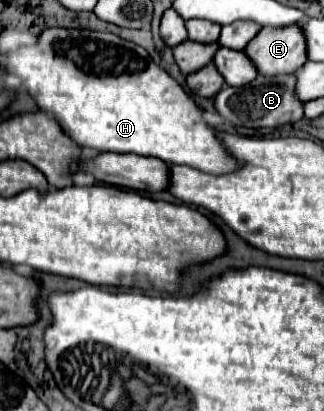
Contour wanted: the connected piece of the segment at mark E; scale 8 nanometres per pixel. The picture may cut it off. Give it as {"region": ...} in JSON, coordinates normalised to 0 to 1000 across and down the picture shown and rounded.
{"region":[[[920,58],[895,68],[809,68],[753,117],[753,131],[809,185],[907,180],[944,151],[944,107]]]}

